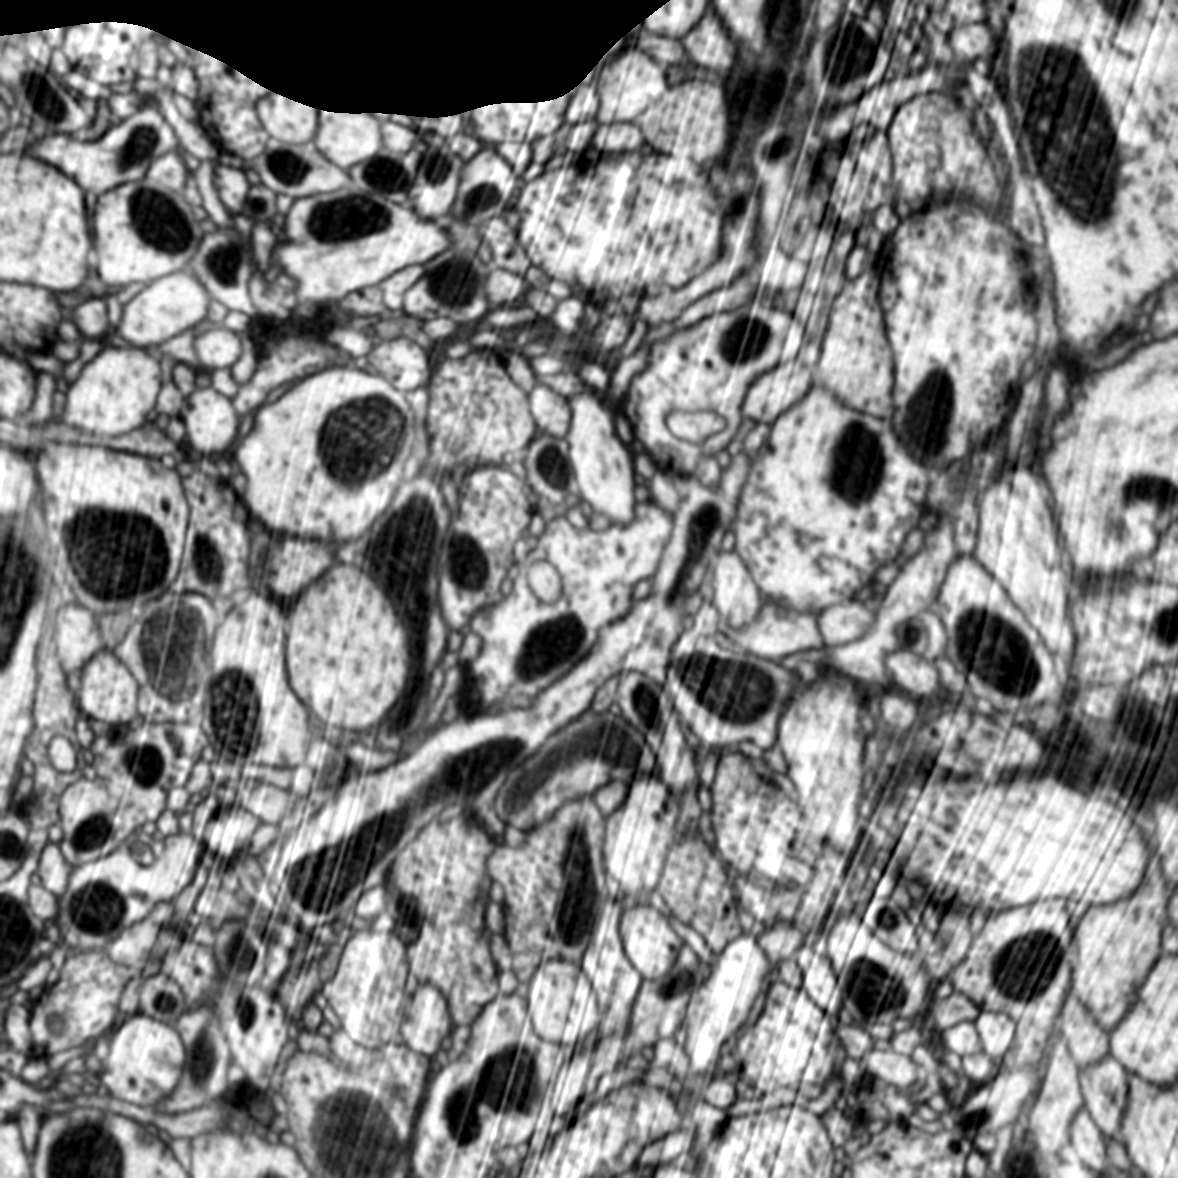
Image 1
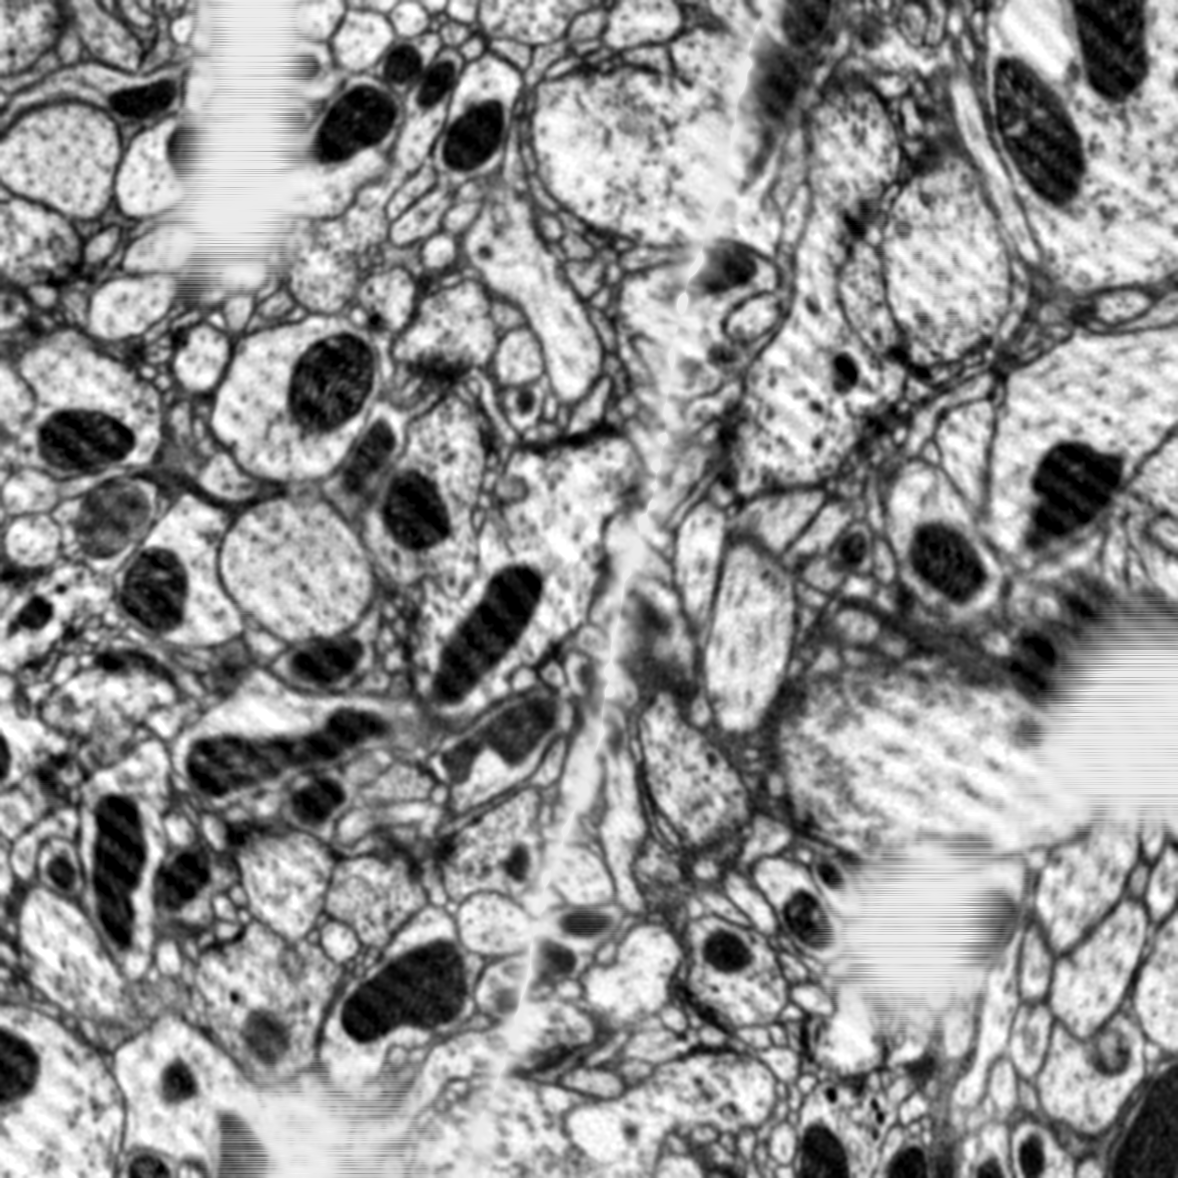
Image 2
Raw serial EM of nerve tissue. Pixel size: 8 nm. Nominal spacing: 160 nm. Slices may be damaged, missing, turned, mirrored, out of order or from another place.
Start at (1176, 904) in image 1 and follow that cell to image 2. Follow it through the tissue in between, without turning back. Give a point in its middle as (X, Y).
(1154, 837)

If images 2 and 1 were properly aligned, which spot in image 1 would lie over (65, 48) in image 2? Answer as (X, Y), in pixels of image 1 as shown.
(10, 120)

